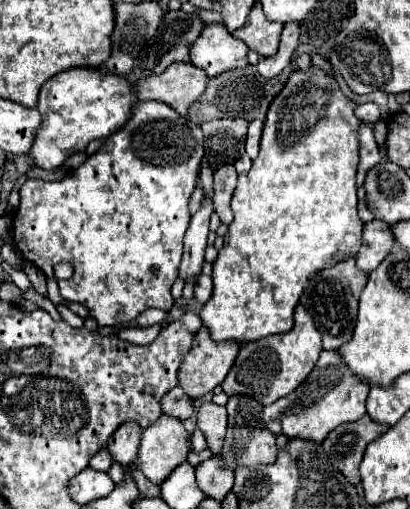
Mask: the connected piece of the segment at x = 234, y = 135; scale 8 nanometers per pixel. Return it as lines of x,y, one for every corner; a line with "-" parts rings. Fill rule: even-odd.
228,118
202,124
206,164
218,170
224,164
234,164
244,154
248,122
242,118

